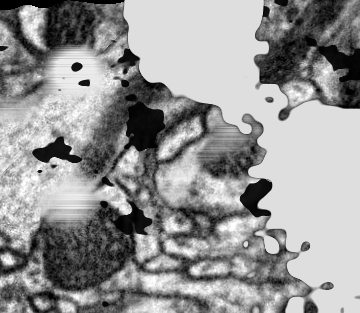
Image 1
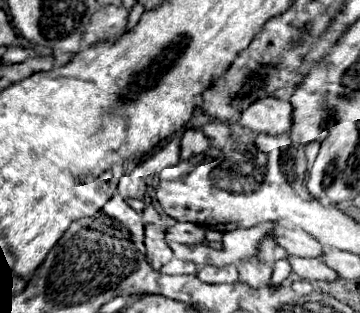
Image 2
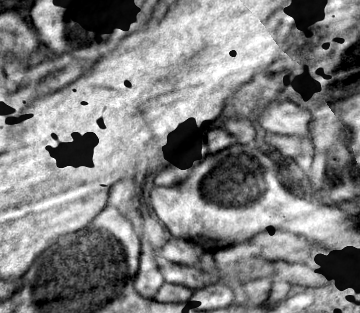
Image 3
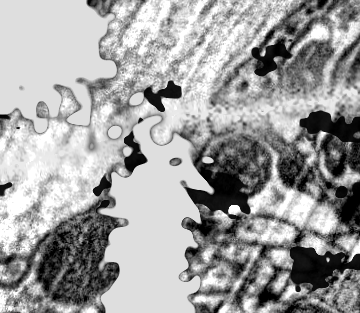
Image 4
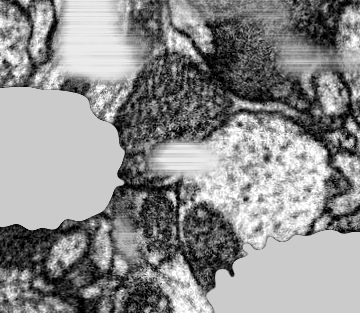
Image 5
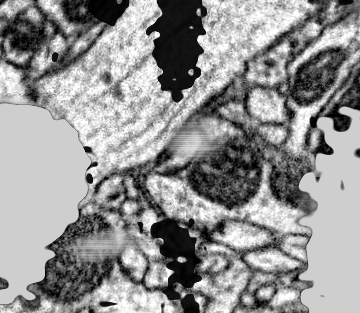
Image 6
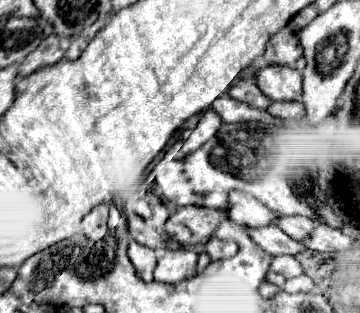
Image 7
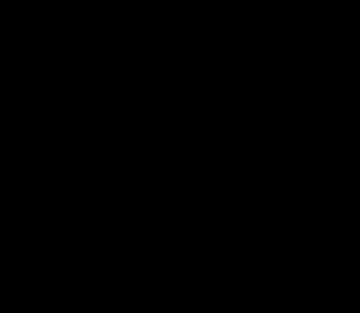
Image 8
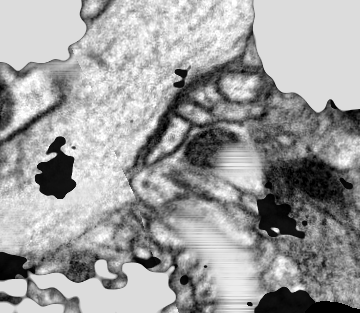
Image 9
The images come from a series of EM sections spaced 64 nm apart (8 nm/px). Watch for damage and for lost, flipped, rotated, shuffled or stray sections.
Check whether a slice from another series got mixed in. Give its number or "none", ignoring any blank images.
5

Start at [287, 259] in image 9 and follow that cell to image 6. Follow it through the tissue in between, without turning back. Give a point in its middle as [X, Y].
[260, 279]

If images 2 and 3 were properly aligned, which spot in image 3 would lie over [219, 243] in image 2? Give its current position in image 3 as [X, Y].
[210, 264]

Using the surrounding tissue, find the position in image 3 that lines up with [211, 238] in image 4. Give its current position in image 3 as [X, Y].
[211, 255]

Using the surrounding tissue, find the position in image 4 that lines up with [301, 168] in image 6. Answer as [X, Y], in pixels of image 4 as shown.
[310, 158]

